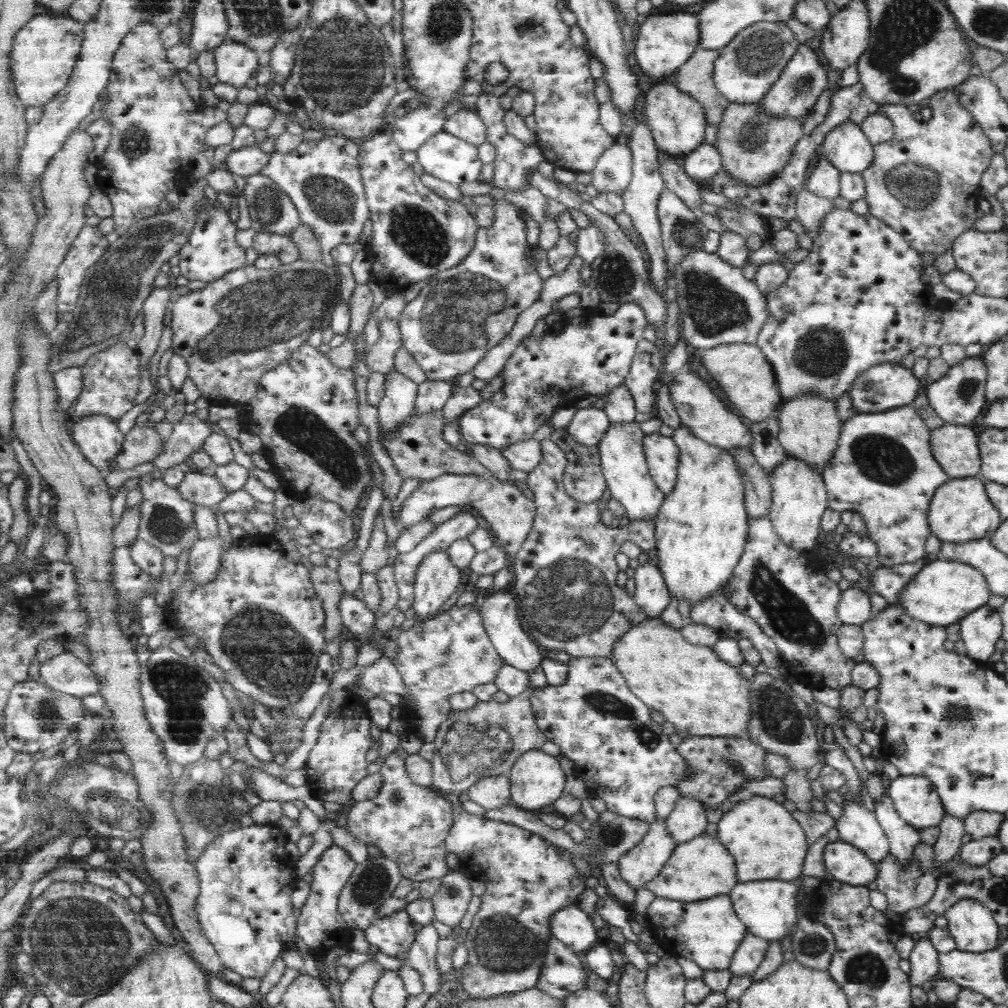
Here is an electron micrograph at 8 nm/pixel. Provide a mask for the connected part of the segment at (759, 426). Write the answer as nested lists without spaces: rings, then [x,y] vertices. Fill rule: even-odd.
[[[768,418],[762,422],[752,422],[754,442],[750,446],[751,454],[761,467],[761,470],[770,475],[787,458],[787,453],[778,442],[779,420]]]

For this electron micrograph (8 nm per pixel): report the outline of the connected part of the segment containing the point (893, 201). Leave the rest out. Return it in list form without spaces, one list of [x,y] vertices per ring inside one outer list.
[[[952,89],[941,90],[933,94],[930,100],[932,118],[928,122],[915,120],[912,112],[905,106],[888,103],[879,105],[879,113],[890,120],[894,134],[890,140],[873,145],[874,160],[861,172],[861,177],[864,179],[864,200],[867,202],[869,214],[902,234],[902,238],[905,238],[914,250],[939,256],[952,248],[954,239],[962,232],[974,228],[974,223],[978,220],[978,203],[983,198],[980,178],[990,165],[994,150],[990,146],[988,136],[974,121],[972,114],[960,106]]]

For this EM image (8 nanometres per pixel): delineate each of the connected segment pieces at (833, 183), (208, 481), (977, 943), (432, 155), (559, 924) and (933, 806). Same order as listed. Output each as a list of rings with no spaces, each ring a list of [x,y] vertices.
[[[823,154],[820,155],[816,167],[809,175],[805,184],[806,190],[830,201],[840,196],[840,171],[834,168]]]
[[[191,471],[187,473],[186,479],[178,485],[186,500],[195,502],[196,505],[216,507],[226,497],[230,496],[230,490],[222,484],[222,480],[210,474]]]
[[[962,898],[944,916],[957,950],[982,953],[998,947],[999,924],[986,906],[972,898]]]
[[[443,131],[428,141],[419,151],[419,162],[428,174],[454,183],[456,186],[464,182],[480,181],[485,160],[481,156],[481,147]]]
[[[578,904],[557,912],[553,916],[552,926],[556,938],[578,954],[592,951],[600,940],[598,926],[594,924],[590,911]]]
[[[899,775],[896,779],[887,781],[885,793],[893,801],[900,818],[918,830],[938,827],[947,814],[935,786],[923,776]]]

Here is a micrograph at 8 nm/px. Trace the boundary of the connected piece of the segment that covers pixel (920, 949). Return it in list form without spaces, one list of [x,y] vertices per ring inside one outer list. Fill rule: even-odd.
[[[922,936],[914,944],[912,953],[907,959],[911,966],[910,973],[907,975],[912,986],[922,986],[928,980],[933,981],[937,978],[939,953],[928,941],[927,936]]]

